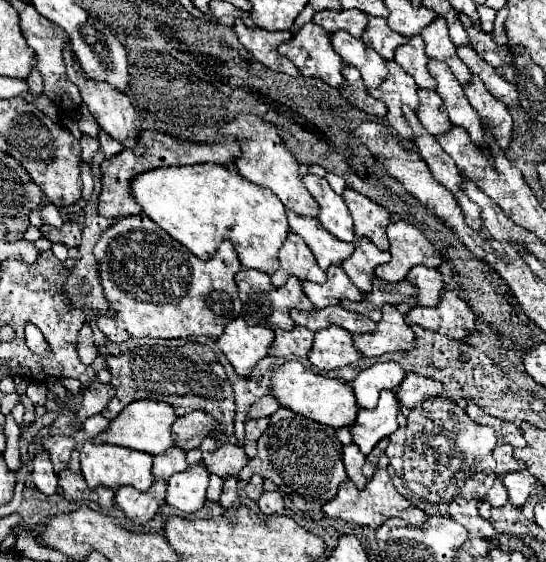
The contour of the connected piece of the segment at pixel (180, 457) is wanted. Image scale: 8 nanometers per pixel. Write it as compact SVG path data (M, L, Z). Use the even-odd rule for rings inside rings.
M168 448L166 452L154 456L154 468L152 468L152 474L154 476L160 476L160 478L170 478L172 474L176 472L182 472L188 468L188 462L186 462L186 450L182 448Z

